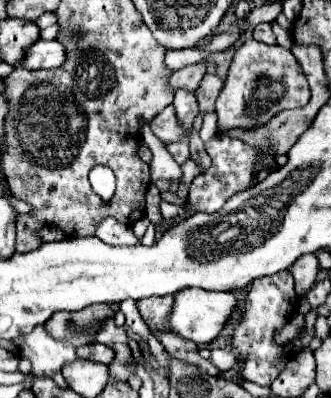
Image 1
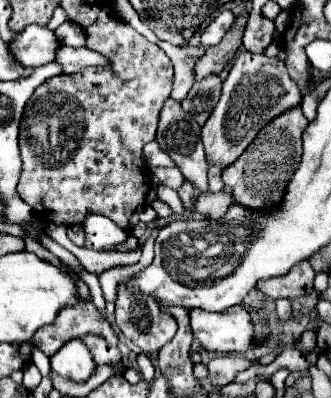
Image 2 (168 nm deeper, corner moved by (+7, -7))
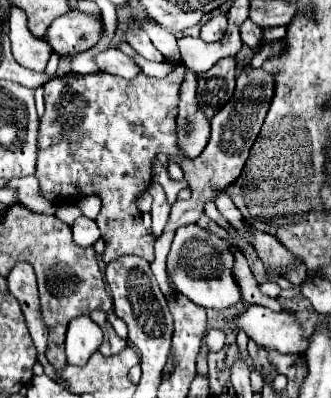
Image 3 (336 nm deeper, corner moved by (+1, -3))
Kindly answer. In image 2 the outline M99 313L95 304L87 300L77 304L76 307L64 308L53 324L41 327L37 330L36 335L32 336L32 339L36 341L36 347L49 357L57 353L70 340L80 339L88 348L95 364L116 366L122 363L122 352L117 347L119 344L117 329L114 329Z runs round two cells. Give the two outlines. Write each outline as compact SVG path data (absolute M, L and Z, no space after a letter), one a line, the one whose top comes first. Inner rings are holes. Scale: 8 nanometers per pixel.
M87 300L76 307L64 308L53 324L41 327L32 339L36 341L36 347L49 357L70 340L88 335L101 336L110 347L117 347L119 344L117 329L99 313L95 304Z
M88 335L80 338L81 342L88 348L97 365L114 365L122 363L122 352L119 347L110 347L101 336Z

